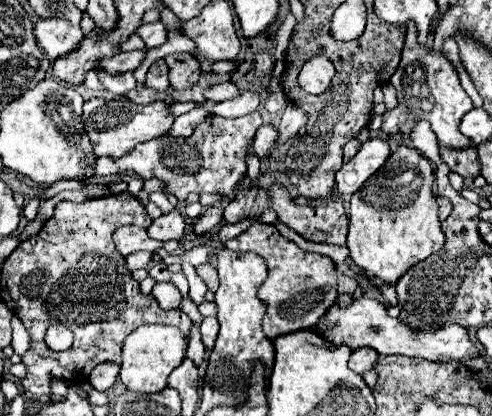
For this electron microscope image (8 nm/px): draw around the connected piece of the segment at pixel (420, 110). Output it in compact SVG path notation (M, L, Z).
M413 21L407 23L407 37L405 37L401 63L391 77L391 85L397 91L399 103L393 111L383 115L383 125L381 125L383 133L399 133L399 127L403 125L405 119L417 117L417 119L425 119L431 123L431 131L437 135L437 139L443 145L459 147L459 149L461 147L475 147L457 129L461 117L469 109L473 109L471 97L461 87L459 75L457 75L453 63L441 51L435 51L433 47L425 47L425 45L417 43L417 27Z

